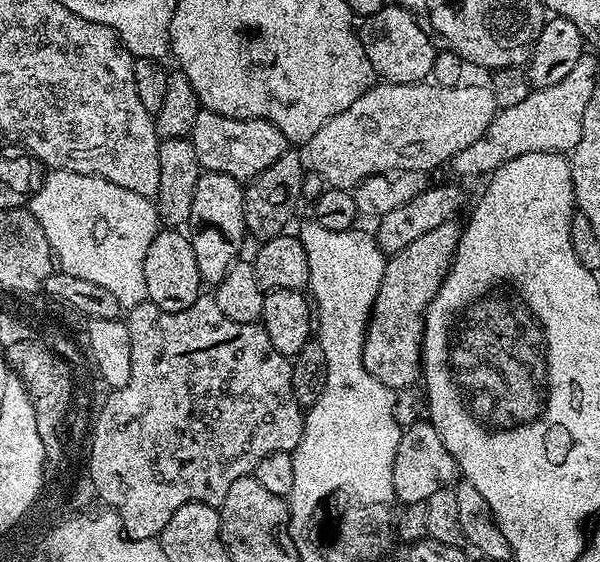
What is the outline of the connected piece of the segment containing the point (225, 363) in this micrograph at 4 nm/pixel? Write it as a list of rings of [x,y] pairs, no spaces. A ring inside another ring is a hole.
[[[199,294],[196,302],[188,306],[188,310],[179,312],[165,312],[149,302],[137,304],[135,308],[129,309],[125,322],[128,326],[128,338],[132,342],[132,374],[123,388],[118,388],[111,394],[102,411],[98,436],[94,439],[94,480],[97,480],[98,488],[106,500],[122,512],[131,540],[153,540],[161,537],[164,526],[172,522],[172,514],[176,514],[180,506],[200,502],[221,509],[224,498],[228,495],[228,486],[232,486],[236,478],[251,475],[260,458],[268,458],[268,454],[277,452],[293,453],[302,437],[304,412],[292,390],[291,361],[280,354],[276,346],[272,346],[261,323],[232,322],[232,318],[227,318],[220,311],[220,306],[216,306],[213,295]]]

